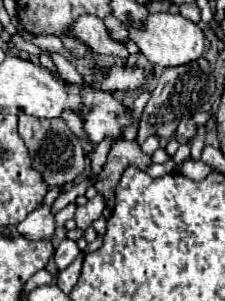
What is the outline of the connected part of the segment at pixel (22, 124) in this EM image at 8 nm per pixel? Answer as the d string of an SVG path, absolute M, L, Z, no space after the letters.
M21 114L19 116L19 134L21 134L25 146L29 148L35 170L39 170L43 174L43 178L47 180L49 186L59 186L59 184L65 186L83 174L83 170L85 170L83 146L61 118L53 118L53 120L43 118L41 120L41 118L31 118L29 114Z

